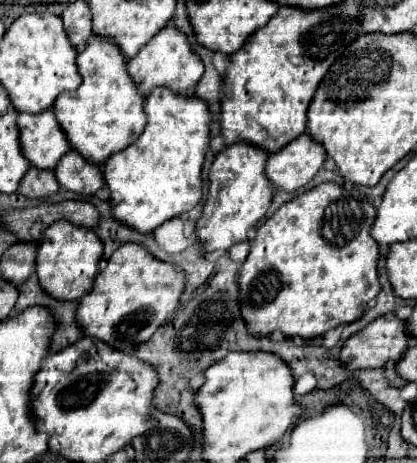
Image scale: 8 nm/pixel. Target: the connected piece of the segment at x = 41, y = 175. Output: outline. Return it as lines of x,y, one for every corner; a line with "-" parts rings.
28,169
20,181
18,193
28,199
46,199
58,193
58,181
54,177
54,171

